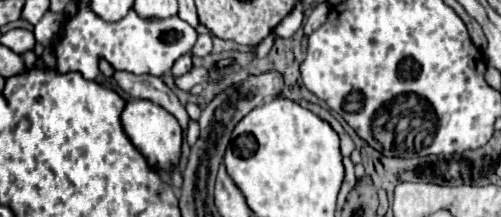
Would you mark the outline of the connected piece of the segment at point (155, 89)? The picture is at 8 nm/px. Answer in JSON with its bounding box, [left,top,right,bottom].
[114,72,188,132]

